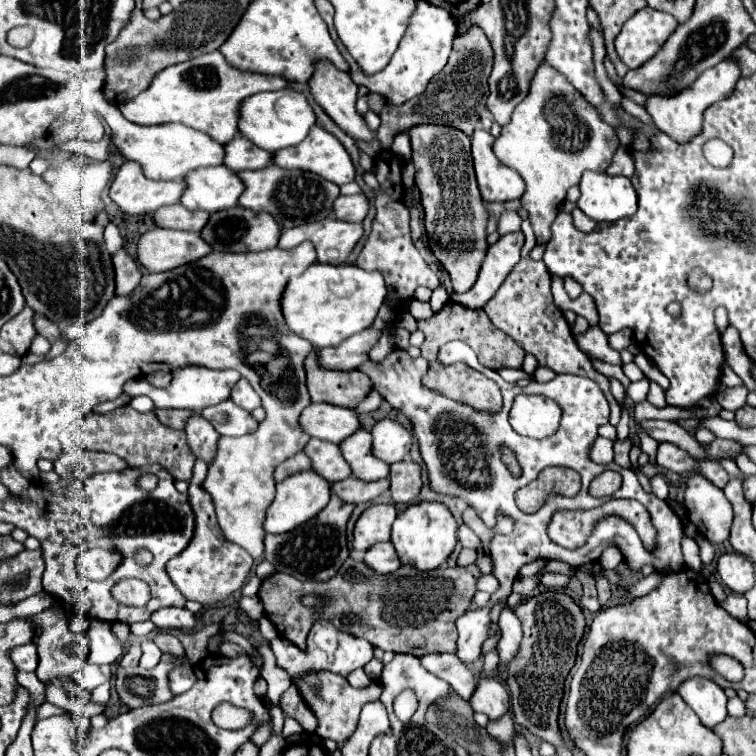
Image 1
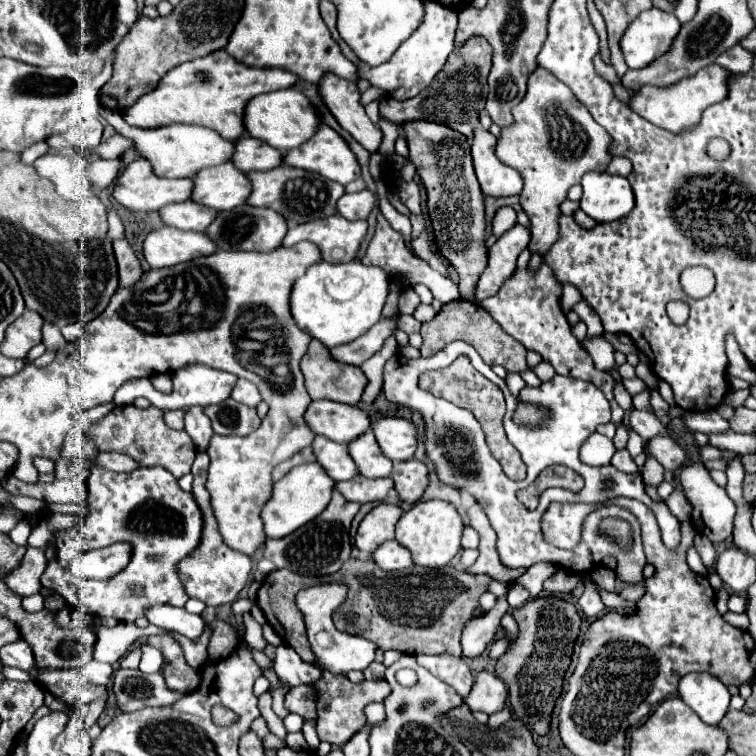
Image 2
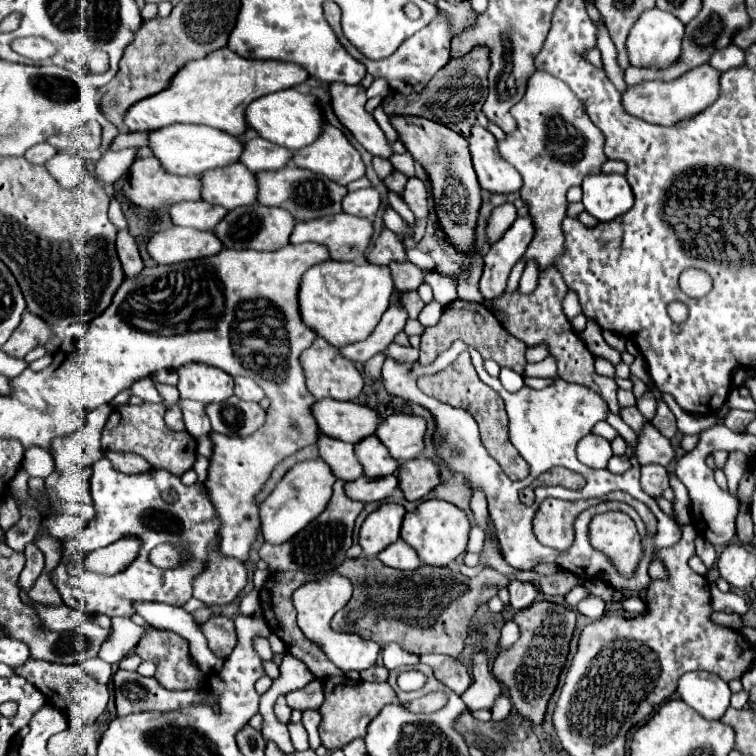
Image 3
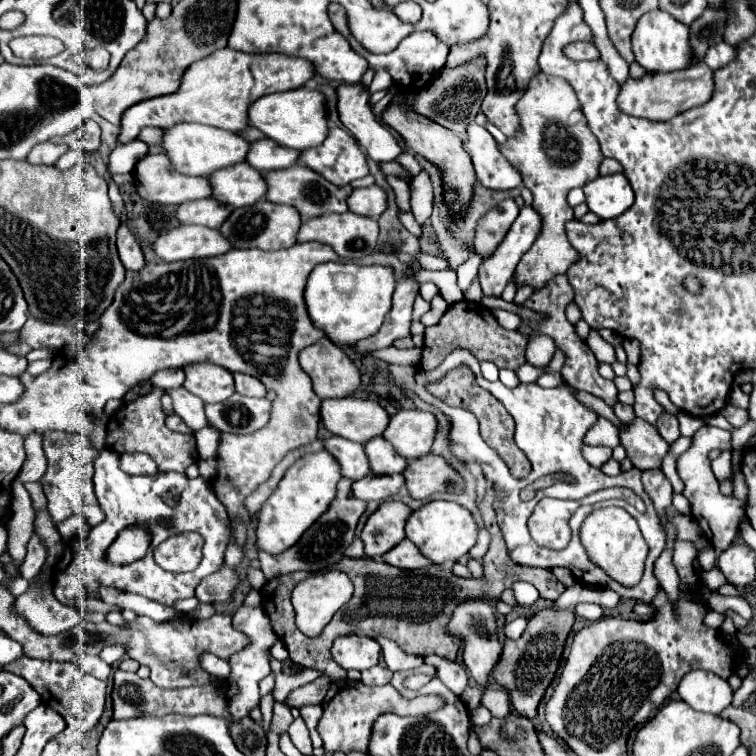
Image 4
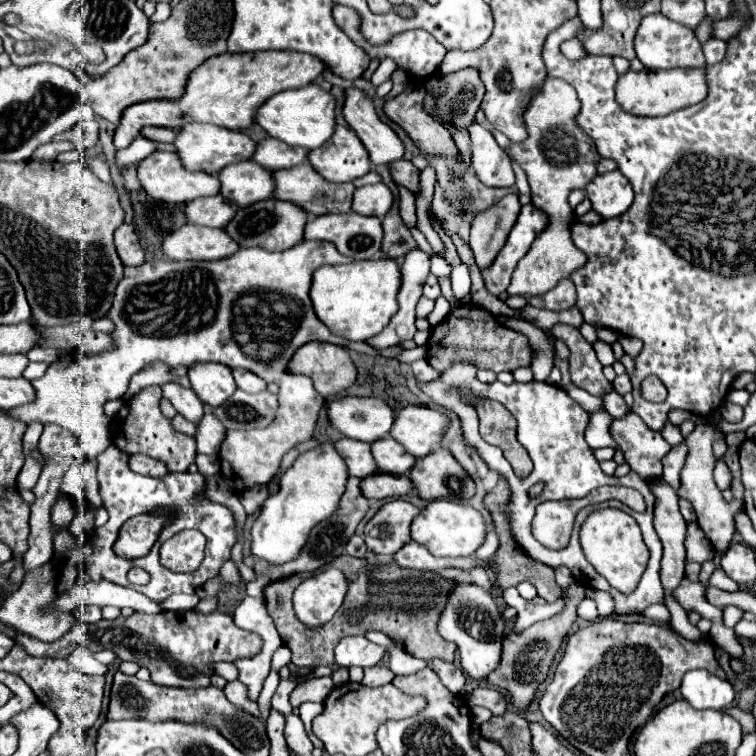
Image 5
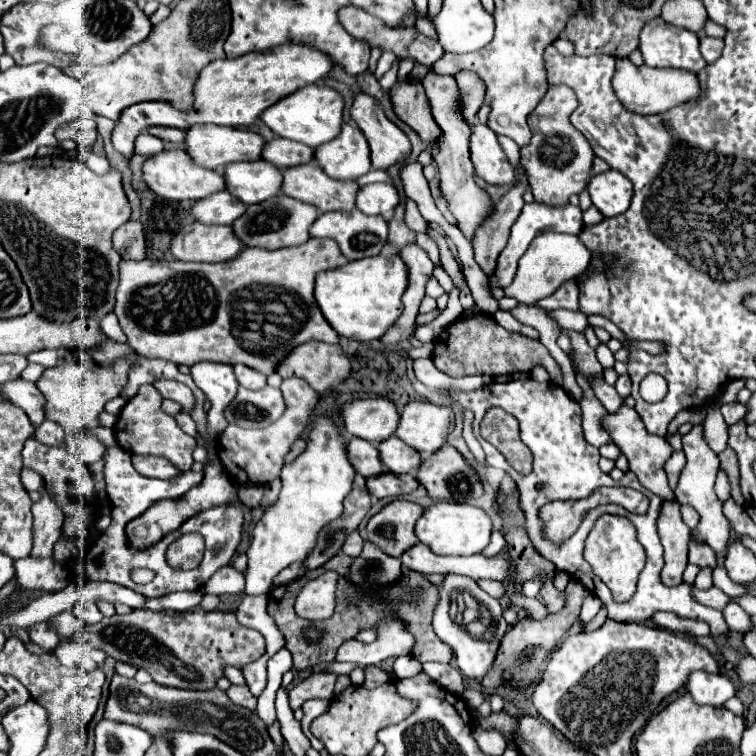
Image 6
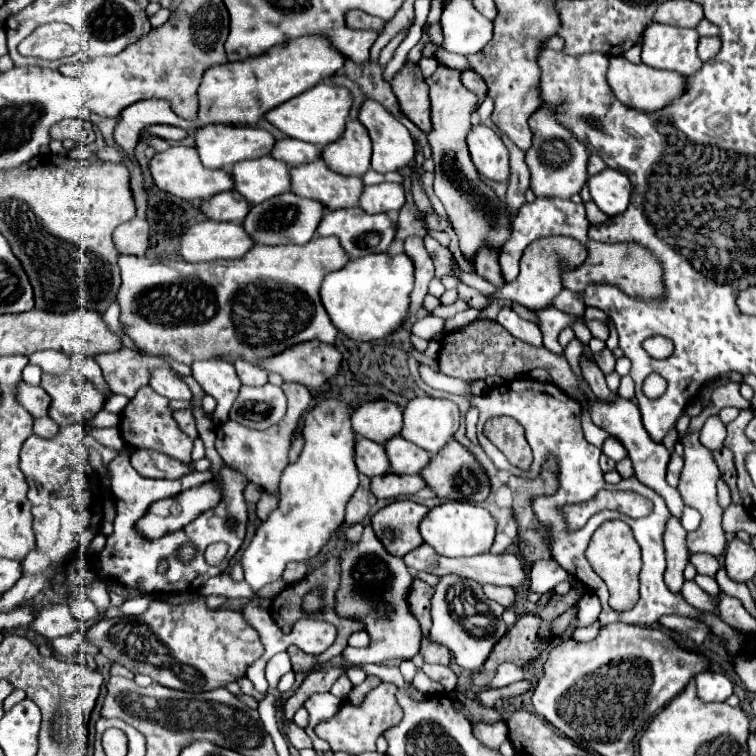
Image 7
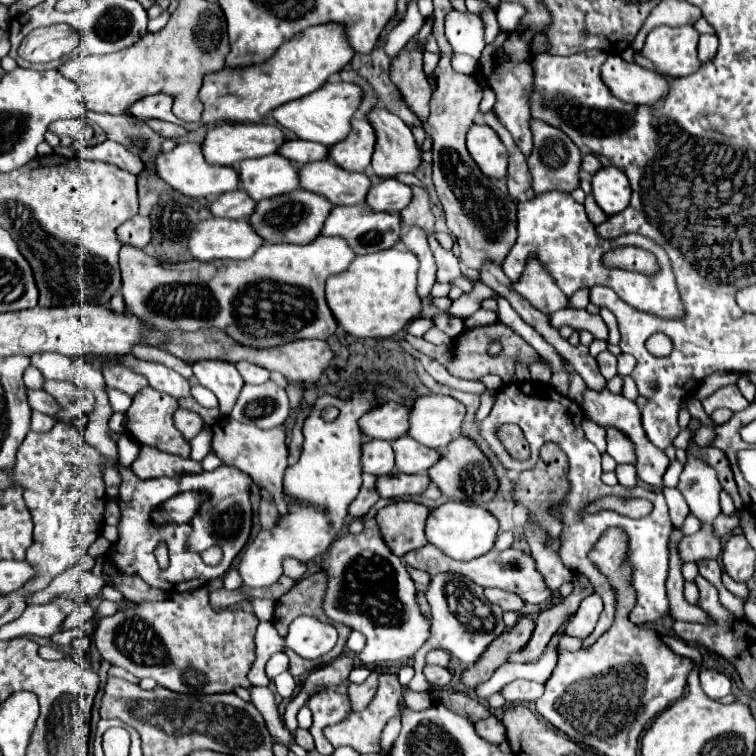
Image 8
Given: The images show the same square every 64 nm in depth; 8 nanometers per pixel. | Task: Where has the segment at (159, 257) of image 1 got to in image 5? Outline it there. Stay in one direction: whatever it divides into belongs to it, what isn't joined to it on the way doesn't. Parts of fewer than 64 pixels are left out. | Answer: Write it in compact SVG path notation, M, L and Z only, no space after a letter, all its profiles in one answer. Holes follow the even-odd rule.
M186 224L170 234L162 250L172 260L222 260L232 256L240 246L226 234L224 228L206 228Z

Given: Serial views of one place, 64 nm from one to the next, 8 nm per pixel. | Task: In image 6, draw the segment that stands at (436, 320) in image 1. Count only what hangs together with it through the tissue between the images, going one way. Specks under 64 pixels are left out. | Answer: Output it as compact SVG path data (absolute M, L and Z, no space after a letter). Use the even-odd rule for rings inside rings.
M484 312L474 316L460 316L434 340L434 344L436 348L432 360L436 368L448 376L510 376L516 372L528 374L534 366L544 366L550 374L550 380L562 386L562 368L538 340L504 330L492 316Z

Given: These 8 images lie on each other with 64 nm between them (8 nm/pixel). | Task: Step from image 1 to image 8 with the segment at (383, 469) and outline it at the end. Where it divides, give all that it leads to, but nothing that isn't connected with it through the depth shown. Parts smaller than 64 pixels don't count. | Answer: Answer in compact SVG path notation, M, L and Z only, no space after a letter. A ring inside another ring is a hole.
M410 436L398 438L392 442L392 448L396 454L396 470L404 474L426 474L428 468L432 468L442 458L440 450L418 444Z

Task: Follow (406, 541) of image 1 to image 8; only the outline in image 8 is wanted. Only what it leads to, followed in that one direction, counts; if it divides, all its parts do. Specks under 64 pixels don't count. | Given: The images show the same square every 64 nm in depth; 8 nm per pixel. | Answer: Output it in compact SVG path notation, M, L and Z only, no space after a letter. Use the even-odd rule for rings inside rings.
M446 502L430 512L426 522L426 536L428 542L438 546L446 556L454 560L472 560L492 550L498 536L498 520L482 506L472 506L464 502Z

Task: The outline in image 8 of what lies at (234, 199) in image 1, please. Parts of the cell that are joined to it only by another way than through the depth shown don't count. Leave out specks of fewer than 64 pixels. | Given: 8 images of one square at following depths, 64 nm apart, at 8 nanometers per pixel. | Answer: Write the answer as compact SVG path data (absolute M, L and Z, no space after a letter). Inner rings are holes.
M282 154L244 160L238 166L240 186L256 200L280 196L300 188L298 168Z

